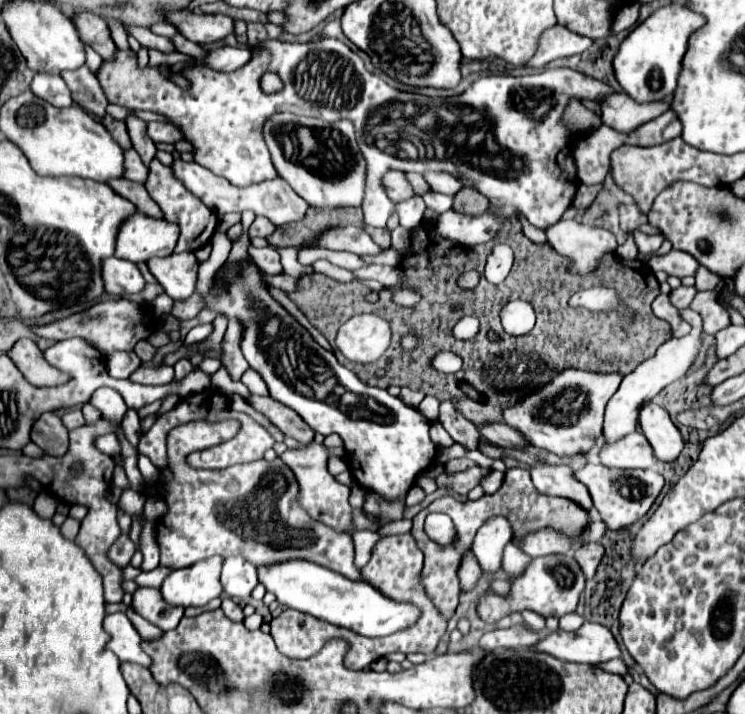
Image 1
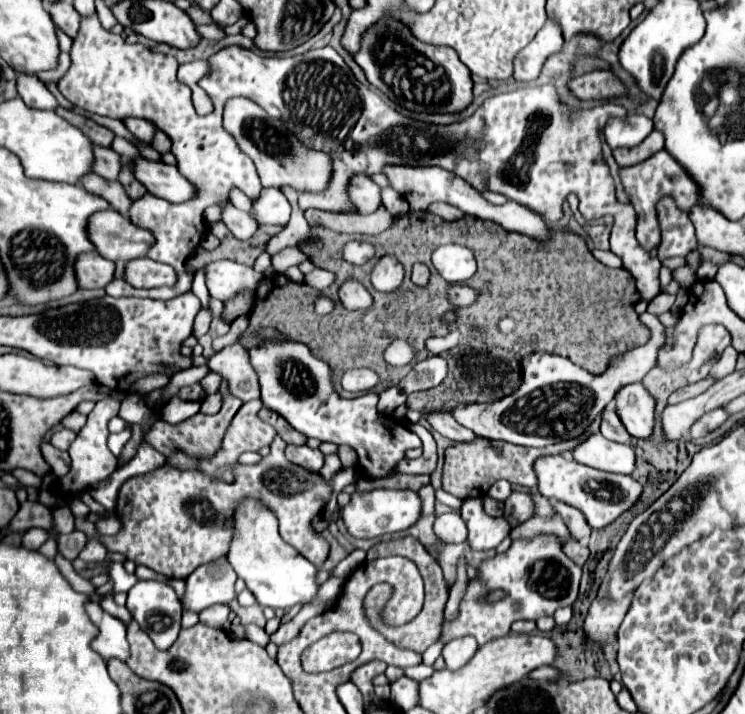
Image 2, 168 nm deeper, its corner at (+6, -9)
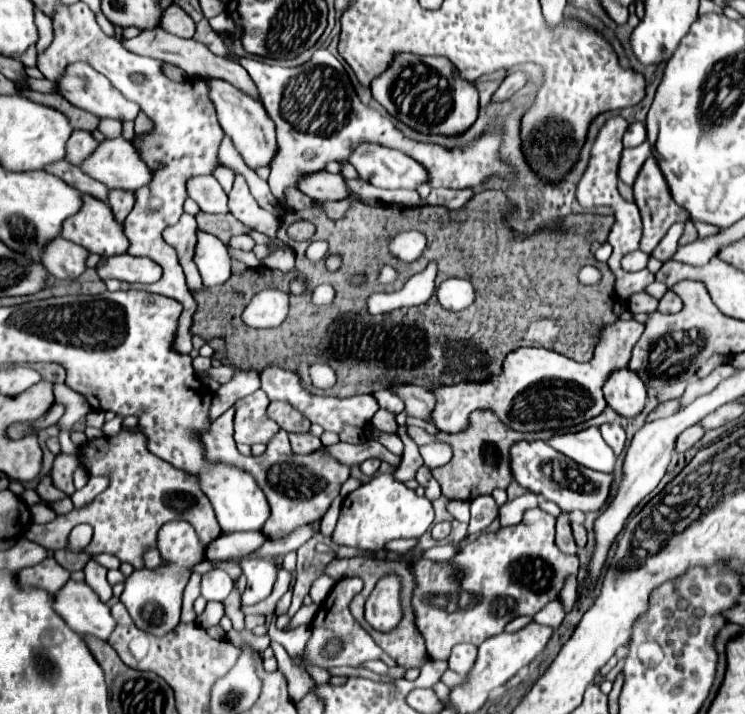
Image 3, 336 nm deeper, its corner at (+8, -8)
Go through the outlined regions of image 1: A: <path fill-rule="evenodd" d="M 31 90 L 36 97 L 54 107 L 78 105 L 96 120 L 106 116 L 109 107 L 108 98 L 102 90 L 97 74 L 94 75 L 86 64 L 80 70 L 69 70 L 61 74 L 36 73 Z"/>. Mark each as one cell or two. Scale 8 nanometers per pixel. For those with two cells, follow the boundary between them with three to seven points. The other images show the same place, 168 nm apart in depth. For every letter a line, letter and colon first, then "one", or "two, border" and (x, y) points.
A: two, border (61, 74), (60, 76), (69, 89), (75, 103)

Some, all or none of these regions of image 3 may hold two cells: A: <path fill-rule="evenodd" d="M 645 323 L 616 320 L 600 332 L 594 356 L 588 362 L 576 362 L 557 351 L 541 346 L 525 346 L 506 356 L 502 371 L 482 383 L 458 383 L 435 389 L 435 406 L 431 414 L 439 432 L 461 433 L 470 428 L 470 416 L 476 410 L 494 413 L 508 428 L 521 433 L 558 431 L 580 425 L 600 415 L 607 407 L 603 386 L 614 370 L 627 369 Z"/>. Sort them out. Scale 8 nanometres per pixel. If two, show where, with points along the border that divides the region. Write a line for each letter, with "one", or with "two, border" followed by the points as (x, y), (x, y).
A: one

